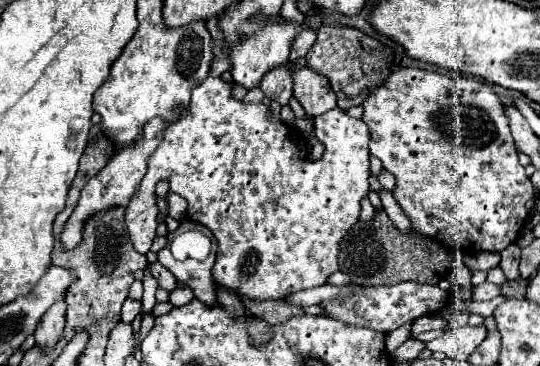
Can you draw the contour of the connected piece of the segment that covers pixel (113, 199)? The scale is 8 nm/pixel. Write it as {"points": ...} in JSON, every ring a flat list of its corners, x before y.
{"points":[[152,119,152,123,146,123,144,125,144,137,136,139,136,143,124,151,118,151,112,161,96,175,92,177,84,189,82,189,82,195,80,195,80,201,78,201,78,207,76,211,72,213,70,221,66,223,66,229,64,229,64,235,62,235,62,245,66,247,76,247,76,243,80,243,80,231,82,231,82,225,84,221,88,219,88,215,94,215,94,211,102,211,102,209,108,209,108,207,116,207,120,203,128,203,128,199,132,197,134,189,140,185,140,179,144,177,144,171,146,171,146,161,148,161,148,155,152,155,156,143,160,143,160,131,168,125,168,121,164,119]]}

